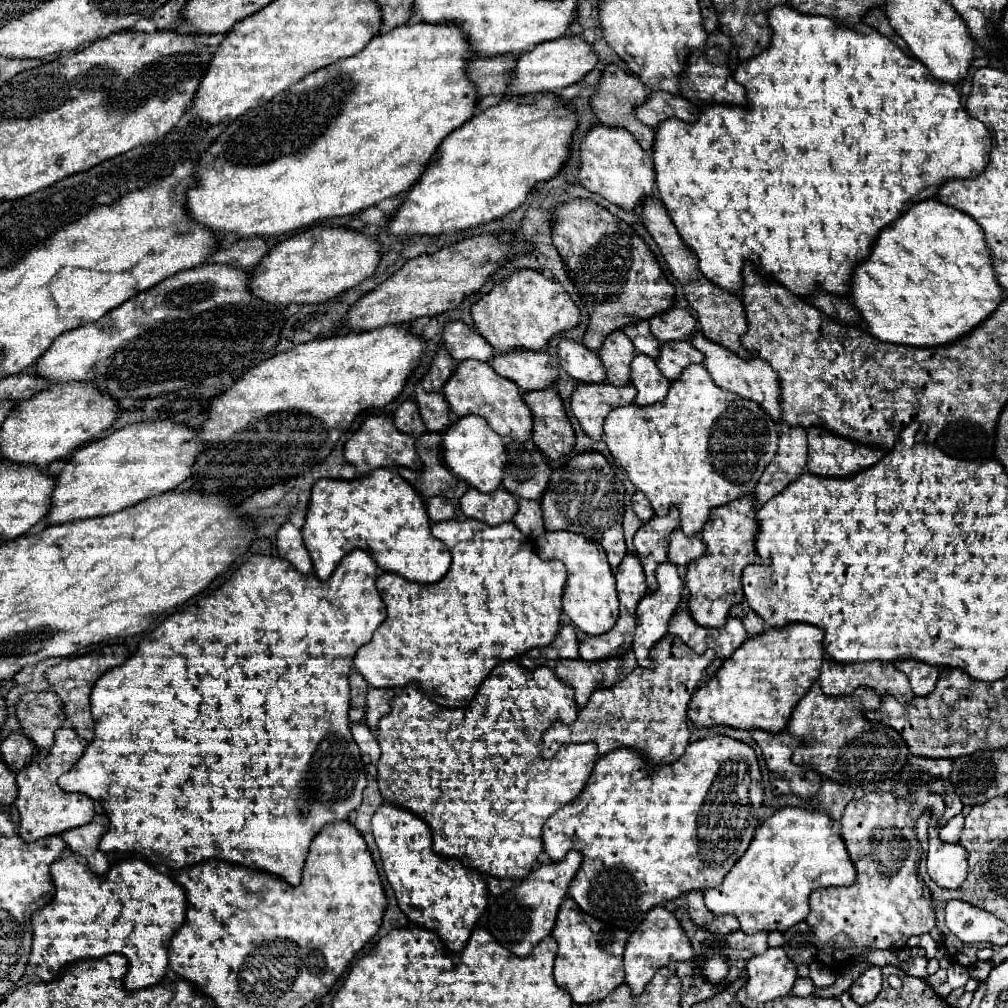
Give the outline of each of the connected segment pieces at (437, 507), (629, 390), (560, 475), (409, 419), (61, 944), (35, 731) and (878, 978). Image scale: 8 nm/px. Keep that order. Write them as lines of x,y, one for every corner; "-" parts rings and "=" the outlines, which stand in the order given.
434,496
426,500
426,510
432,522
444,522
454,516
454,506
444,496
=
578,384
576,390
574,390
574,394
572,394
572,412
574,412
574,416
578,418
582,430
584,430
592,440
600,442
600,440
602,440
602,434
604,434
604,432
602,432
602,422
604,422
604,418
608,416
608,412
614,410
614,408
632,404
634,398
636,398
636,388
634,388
632,384
620,386
620,388
616,388
616,386
612,386
612,384
=
584,452
570,458
564,466
554,470
548,490
542,496
544,526
548,532
568,530
598,542
606,554
612,568
616,568
626,556
626,544
622,534
624,518
624,484
618,480
608,460
598,452
=
406,400
398,406
396,414
394,414
394,422
396,428
404,434
412,434
412,436
420,436
426,432
426,426
418,414
418,406
412,400
=
66,854
50,866
50,874
56,886
56,894
50,904
36,910
30,918
34,942
28,964
32,966
36,976
40,976
40,980
54,980
64,964
106,954
122,954
128,960
124,984
128,990
150,988
164,978
168,970
168,942
172,940
172,934
184,924
186,914
186,894
180,884
166,878
150,862
137,858
119,861
113,864
104,876
98,876
90,872
84,856
=
28,692
16,708
24,736
28,736
38,750
52,748
54,732
62,728
66,714
60,698
54,692
=
872,966
850,986
848,992
858,1006
866,1006
878,996
880,988
882,988
882,972
878,966

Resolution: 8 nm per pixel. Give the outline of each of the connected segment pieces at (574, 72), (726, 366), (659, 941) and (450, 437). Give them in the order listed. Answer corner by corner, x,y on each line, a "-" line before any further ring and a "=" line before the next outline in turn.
566,34
562,38
538,44
532,52
520,56
516,72
512,74
510,88
514,94
532,94
532,92
560,92
562,88
582,80
588,72
594,70
598,56
594,48
584,40
584,36
=
694,334
692,336
692,346
696,346
698,350
702,350
706,354
704,366
706,370
712,374
714,382
718,386
722,386
728,392
738,394
740,398
750,398
754,402
760,402
760,406
764,406
766,414
770,414
770,418
778,424
782,422
782,414
780,414
780,378
776,374
776,370
772,370
772,366
760,358
750,358
744,360
732,352
728,352
724,346
718,346
716,342
706,340
702,334
=
652,908
644,922
628,936
626,940
626,950
624,950
624,972
626,972
626,986
630,988
630,992
634,996
642,994
644,986
652,980
652,976
656,974
658,968
662,966
670,966
672,962
688,962
692,960
694,952
690,946
690,940
686,938
684,930
680,928
678,920
674,918
672,912
668,912
666,908
=
480,416
460,418
456,424
448,426
442,432
442,438
444,438
444,460
458,478
466,480
472,488
486,494
500,488
504,478
504,466
508,466
508,454
504,440
488,426
484,418

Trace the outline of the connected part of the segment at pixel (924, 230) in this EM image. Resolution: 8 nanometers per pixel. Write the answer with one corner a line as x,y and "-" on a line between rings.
938,200
914,204
902,218
880,232
870,258
860,262
852,276
850,294
874,338
914,348
954,344
980,326
980,322
988,320
988,316
1004,300
1004,290
998,284
992,254
986,246
980,224
964,212
940,204

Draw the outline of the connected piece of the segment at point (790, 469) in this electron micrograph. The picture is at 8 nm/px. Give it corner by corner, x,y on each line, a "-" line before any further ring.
782,424
774,462
766,466
752,496
756,506
762,506
770,498
778,496
792,480
806,472
806,452
806,430
800,426
792,428

